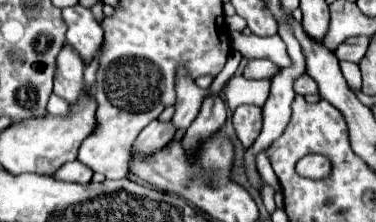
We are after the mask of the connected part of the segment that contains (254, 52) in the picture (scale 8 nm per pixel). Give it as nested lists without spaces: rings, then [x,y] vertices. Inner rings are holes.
[[[231,32],[231,38],[233,38],[233,48],[241,52],[245,58],[267,58],[277,66],[289,66],[285,42],[281,40],[279,34],[269,38],[259,38],[253,34],[245,36],[241,32]]]

